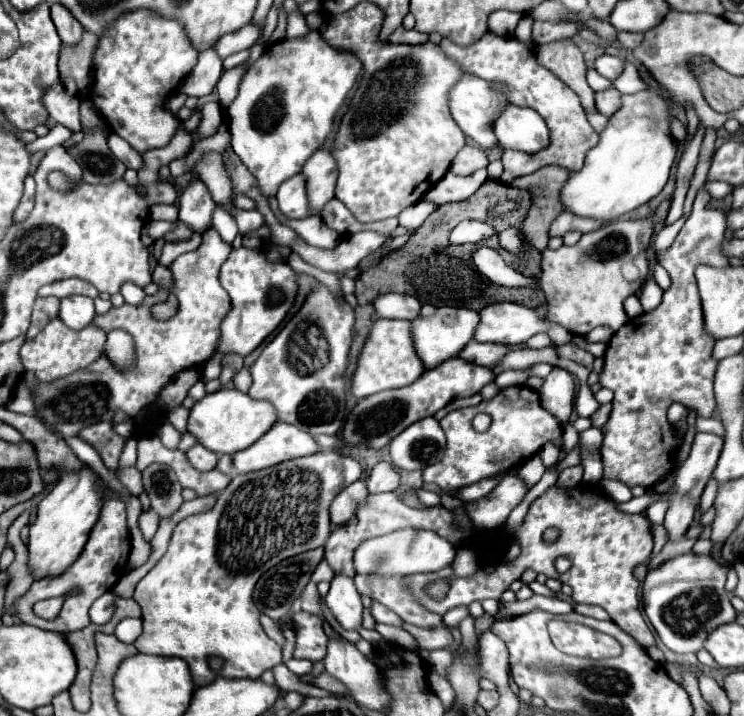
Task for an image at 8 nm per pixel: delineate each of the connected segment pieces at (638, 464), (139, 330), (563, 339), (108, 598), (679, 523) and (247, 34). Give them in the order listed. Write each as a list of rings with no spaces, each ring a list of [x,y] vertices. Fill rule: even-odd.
[[[702,186],[696,192],[692,214],[684,222],[672,246],[656,254],[656,260],[666,268],[672,280],[672,286],[664,292],[662,304],[648,314],[640,314],[628,320],[628,324],[624,324],[612,336],[604,354],[600,384],[614,392],[614,400],[612,414],[602,426],[602,478],[620,480],[630,488],[652,488],[662,482],[676,466],[680,434],[666,418],[666,410],[672,402],[680,402],[694,410],[696,416],[706,418],[716,410],[712,392],[712,380],[718,366],[712,356],[716,338],[704,330],[704,316],[694,270],[698,264],[726,266],[728,258],[722,254],[726,216],[720,210],[708,208],[708,202],[710,194]],[[658,334],[682,334],[682,342],[678,344]]]
[[[208,230],[202,236],[202,244],[196,252],[182,254],[170,266],[176,280],[174,292],[178,296],[178,312],[176,316],[164,322],[156,320],[150,312],[154,304],[164,302],[168,298],[168,292],[164,290],[160,290],[154,296],[146,296],[142,308],[130,308],[128,304],[124,304],[120,308],[112,308],[108,314],[96,316],[94,324],[102,326],[106,332],[114,328],[122,328],[134,336],[138,364],[128,372],[120,372],[106,360],[106,356],[102,356],[98,358],[98,362],[92,364],[92,368],[74,372],[66,378],[56,380],[54,384],[40,384],[32,398],[40,414],[46,418],[46,424],[58,430],[62,436],[76,436],[84,426],[112,420],[114,410],[122,408],[130,418],[139,422],[146,432],[138,440],[136,468],[140,472],[146,470],[150,464],[158,462],[170,466],[176,472],[182,488],[192,488],[196,490],[198,496],[222,492],[232,480],[230,474],[222,474],[220,470],[210,470],[210,472],[196,470],[188,462],[184,452],[168,450],[153,430],[154,426],[158,426],[158,422],[164,418],[164,412],[158,412],[162,408],[160,406],[162,388],[172,380],[174,374],[204,366],[204,362],[208,362],[216,350],[220,338],[220,322],[230,312],[230,298],[218,282],[218,270],[228,258],[228,254],[230,254],[230,246],[218,236],[218,232]]]
[[[502,302],[502,304],[490,304],[480,312],[480,324],[478,324],[478,334],[474,334],[474,338],[478,342],[498,342],[498,344],[510,344],[510,346],[518,346],[522,342],[526,342],[528,338],[532,338],[534,334],[548,334],[558,346],[568,344],[572,334],[562,328],[556,322],[550,322],[546,318],[542,318],[534,308],[522,306],[522,304],[514,304],[514,302]]]
[[[106,592],[92,604],[90,620],[92,624],[106,624],[106,620],[110,620],[112,614],[114,614],[114,594]]]
[[[698,432],[694,442],[692,442],[692,450],[690,450],[690,456],[682,462],[682,468],[678,466],[676,468],[676,492],[670,494],[670,508],[666,512],[666,530],[668,530],[668,540],[672,542],[678,542],[680,538],[684,538],[684,534],[688,532],[690,524],[694,522],[694,508],[700,500],[700,494],[710,478],[710,474],[714,472],[716,468],[716,462],[718,462],[718,456],[722,452],[722,444],[724,440],[717,437],[715,434],[702,434]]]
[[[246,24],[246,28],[240,28],[238,32],[232,32],[232,34],[222,36],[214,44],[214,50],[224,60],[224,58],[228,58],[234,52],[240,52],[240,50],[250,48],[260,38],[260,34],[262,34],[262,30],[256,24]]]

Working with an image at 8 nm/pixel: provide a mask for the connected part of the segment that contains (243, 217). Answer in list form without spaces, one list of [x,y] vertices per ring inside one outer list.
[[[221,205],[231,216],[235,215],[239,233],[246,235],[252,230],[255,230],[264,224],[264,217],[257,210],[240,210],[235,208],[229,209],[226,205]]]

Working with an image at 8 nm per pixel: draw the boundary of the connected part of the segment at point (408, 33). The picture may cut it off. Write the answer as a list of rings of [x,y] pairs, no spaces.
[[[400,26],[392,36],[390,42],[398,42],[398,44],[422,44],[428,40],[428,34],[422,34],[418,30],[406,30],[404,26]]]

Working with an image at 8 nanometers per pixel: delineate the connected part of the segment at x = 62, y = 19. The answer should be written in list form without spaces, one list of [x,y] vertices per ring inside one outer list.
[[[54,4],[50,8],[50,14],[52,14],[52,22],[58,30],[58,36],[64,44],[68,46],[74,46],[80,42],[82,38],[82,26],[74,20],[74,16],[70,16],[70,12],[66,12],[66,8],[62,8],[60,4]]]

